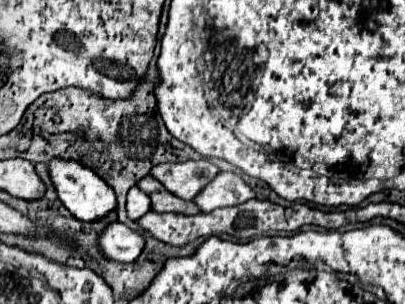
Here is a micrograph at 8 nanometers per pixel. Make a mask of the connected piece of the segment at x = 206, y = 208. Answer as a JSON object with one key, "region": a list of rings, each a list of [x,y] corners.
{"region":[[[221,172],[209,186],[205,186],[205,192],[195,198],[195,204],[203,212],[213,212],[225,206],[239,206],[251,198],[255,198],[255,192],[243,182],[241,176],[233,172]]]}

